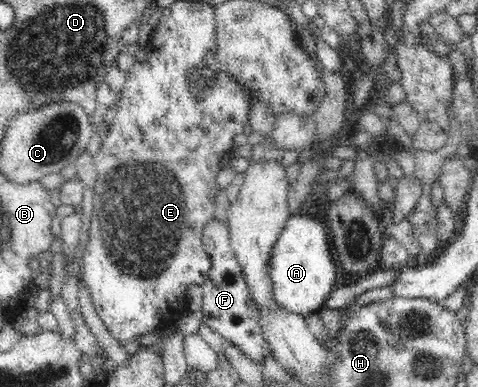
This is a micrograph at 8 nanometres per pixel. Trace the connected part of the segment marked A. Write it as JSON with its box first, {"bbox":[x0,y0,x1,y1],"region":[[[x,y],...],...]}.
{"bbox":[268,216,341,318],"region":[[[291,216],[285,223],[269,260],[268,271],[273,298],[282,305],[282,309],[307,318],[320,311],[330,294],[341,284],[339,268],[332,258],[328,242],[328,231],[318,218],[310,216]]]}

